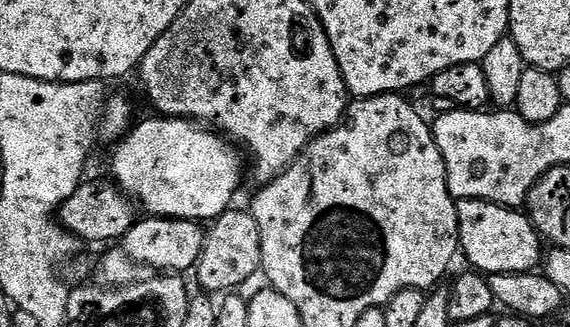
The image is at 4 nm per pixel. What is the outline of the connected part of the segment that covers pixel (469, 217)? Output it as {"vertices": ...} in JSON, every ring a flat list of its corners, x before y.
{"vertices":[[462,198,457,202,460,253,474,271,490,274,528,274,543,262,543,239,529,221,528,213,517,208,496,206,494,202,480,202]]}

